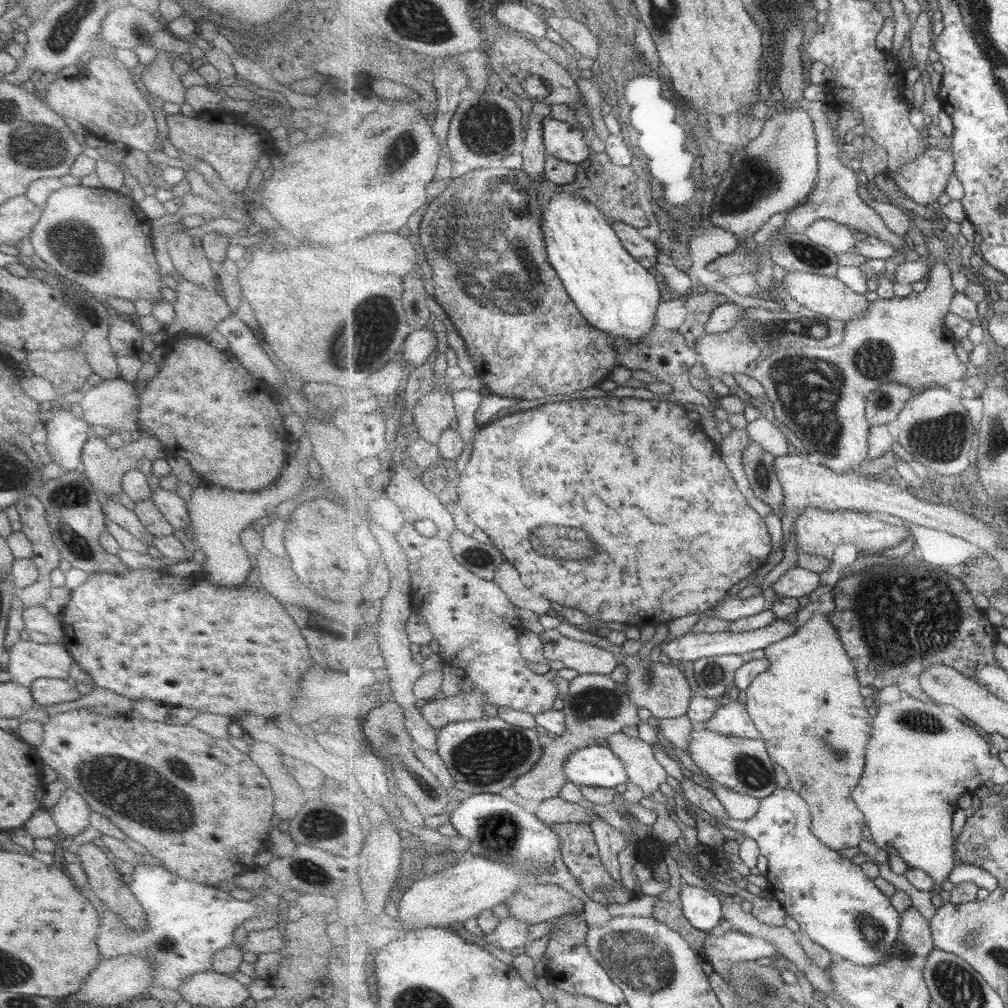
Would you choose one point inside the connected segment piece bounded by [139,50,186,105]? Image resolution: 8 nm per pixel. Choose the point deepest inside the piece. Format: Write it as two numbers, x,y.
158,77

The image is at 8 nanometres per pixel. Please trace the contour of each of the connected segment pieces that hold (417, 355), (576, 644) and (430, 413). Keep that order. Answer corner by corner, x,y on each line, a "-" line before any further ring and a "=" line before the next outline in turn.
431,328
413,330
409,334
402,352
405,363
414,367
425,364
429,360
429,356
436,353
437,344
439,344
437,334
431,331
=
545,630
539,634
539,639
547,659
557,658
579,674
608,675
619,666
619,659
614,652
591,643
571,640
559,630
=
441,391
426,393
416,403
414,419
420,437
439,444
443,432
457,419
454,395

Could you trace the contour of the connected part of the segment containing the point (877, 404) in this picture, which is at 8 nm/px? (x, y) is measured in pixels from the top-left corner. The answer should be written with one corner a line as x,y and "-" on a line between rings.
891,382
871,393
866,405
866,417
871,426
894,426
900,412
913,398
911,387
903,383

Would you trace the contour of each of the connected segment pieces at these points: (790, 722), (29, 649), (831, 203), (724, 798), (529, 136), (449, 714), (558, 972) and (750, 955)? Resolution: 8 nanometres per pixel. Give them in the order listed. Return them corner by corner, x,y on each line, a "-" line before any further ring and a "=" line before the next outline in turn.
817,611
797,633
773,642
763,650
772,666
757,676
748,688
745,704
751,720
761,732
774,762
786,771
790,780
787,787
801,794
808,802
812,811
813,834
836,851
859,847
864,840
866,818
852,794
853,788
864,776
875,720
859,692
861,684
853,672
856,669
852,658
828,616
=
19,639
9,647
8,663
3,668
14,683
29,688
36,678
64,680
73,662
64,641
38,644
=
827,101
819,102
804,102
802,107
812,116
813,122
816,123
816,134
818,139
820,173
818,174
818,181
815,189
808,196
807,202
798,206
796,209
788,212
785,224
778,230
781,235
787,233
806,233
807,228
819,220
835,220
851,229
856,230
861,235
875,237
889,244
893,244
897,248
897,259
913,258
912,251
907,246
905,238
891,230
887,223
885,223
881,216
863,202
863,198
857,192
857,171
844,166
839,160
839,146
835,142
835,134
833,134
833,124
831,120
831,113
827,108
=
699,767
699,769
707,782
711,783
711,790
717,795
721,803
723,803
730,817
747,821
759,812
761,799
755,798
747,792
741,794
729,787
721,786
721,784
715,782
703,768
=
537,119
530,122
526,135
526,148
521,153
523,167
535,182
545,180
547,153
543,139
543,126
=
481,691
466,694
460,693
453,697
439,697
422,703
422,714
437,729
441,730
446,724
470,721
484,716
483,705
489,702
=
573,912
567,916
559,916
557,922
553,924
553,928
551,928
553,934
549,938
549,946
545,952
545,961
547,961
548,966
544,976
559,989
565,989
573,995
589,995
611,1006
619,1006
621,1002
626,1002
624,990
611,981
605,968
589,952
590,928
583,920
583,915
584,912
=
735,930
726,934
712,932
705,940
705,953
714,966
715,973
727,976
734,966
735,960
759,960
771,958
778,950
771,941
755,936
749,936

